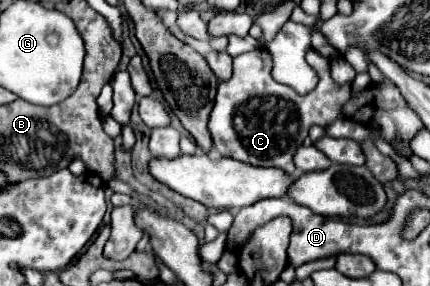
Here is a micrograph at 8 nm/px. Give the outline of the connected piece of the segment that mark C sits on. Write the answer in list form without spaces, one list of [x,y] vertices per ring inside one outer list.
[[[265,48],[253,50],[253,52],[245,52],[237,58],[233,58],[233,76],[227,82],[219,82],[217,86],[217,96],[215,96],[215,106],[213,112],[209,114],[209,132],[211,132],[211,140],[213,140],[213,152],[217,152],[219,156],[229,156],[235,160],[245,160],[247,164],[253,166],[277,166],[289,174],[295,172],[295,164],[293,164],[293,154],[295,150],[303,144],[303,140],[309,134],[311,126],[329,126],[331,122],[335,122],[341,114],[341,106],[351,98],[351,86],[337,86],[329,74],[329,60],[319,56],[315,50],[309,50],[309,64],[311,68],[317,72],[319,76],[319,84],[315,90],[311,90],[309,94],[301,96],[295,90],[291,90],[285,84],[279,84],[271,78],[271,56]]]

